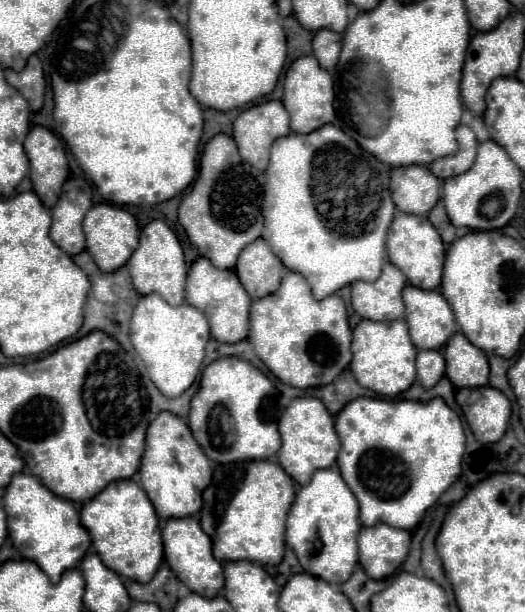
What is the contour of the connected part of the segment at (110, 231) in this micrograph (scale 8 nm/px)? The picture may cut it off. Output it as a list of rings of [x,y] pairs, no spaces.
[[[95,204],[83,220],[83,232],[87,238],[87,252],[93,256],[101,272],[115,272],[121,268],[139,244],[139,228],[135,218],[127,210],[111,204]]]

